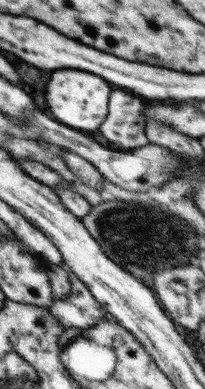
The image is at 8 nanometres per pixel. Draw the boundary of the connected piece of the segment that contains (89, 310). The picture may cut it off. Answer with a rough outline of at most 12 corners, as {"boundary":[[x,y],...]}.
{"boundary":[[69,272],[70,294],[46,308],[63,328],[87,329],[104,307]]}

